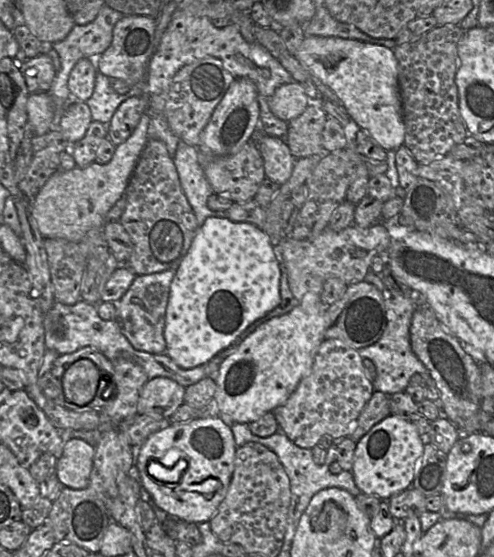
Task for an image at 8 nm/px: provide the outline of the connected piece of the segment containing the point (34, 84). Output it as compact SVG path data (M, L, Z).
M47 54L28 59L23 67L23 76L30 94L49 93L56 70Z

